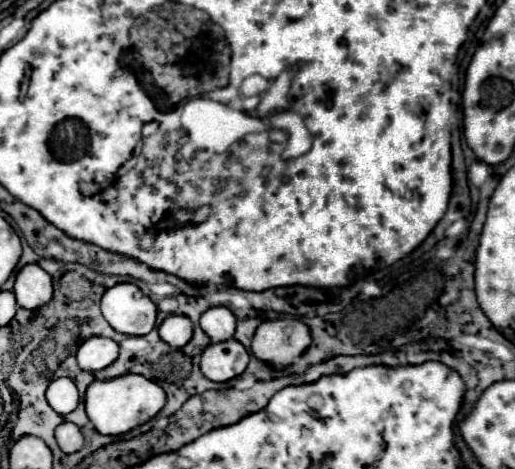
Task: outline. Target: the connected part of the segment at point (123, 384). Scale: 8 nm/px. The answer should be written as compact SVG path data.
M126 374L110 382L96 382L86 392L86 414L94 428L106 436L120 436L142 426L144 422L152 420L164 408L164 404L164 390L156 382L138 374Z

